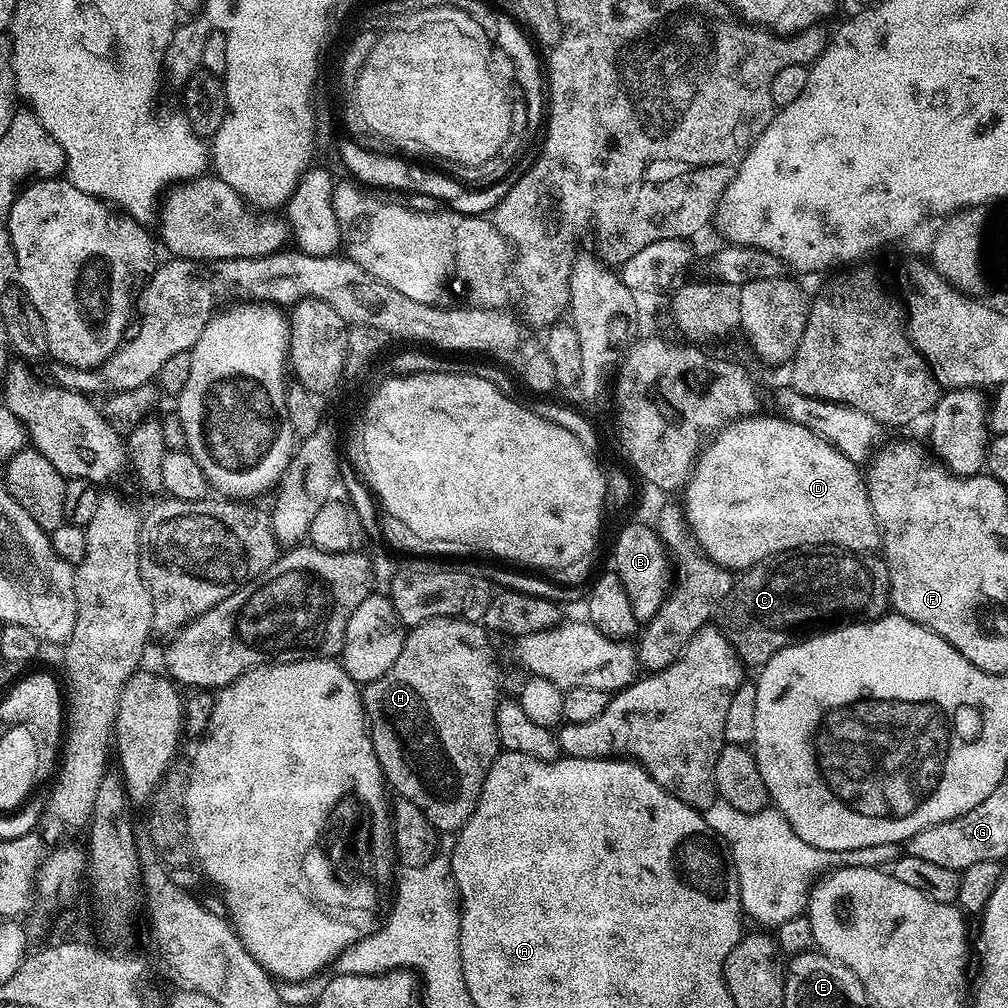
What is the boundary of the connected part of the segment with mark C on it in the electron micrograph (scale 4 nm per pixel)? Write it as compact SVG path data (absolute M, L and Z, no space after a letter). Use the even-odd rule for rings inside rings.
M809 546L779 552L752 568L743 569L733 579L730 594L721 600L714 620L745 665L762 666L778 650L811 633L815 624L843 626L849 622L881 620L889 615L891 602L888 567L879 555L847 552L845 548L831 546Z

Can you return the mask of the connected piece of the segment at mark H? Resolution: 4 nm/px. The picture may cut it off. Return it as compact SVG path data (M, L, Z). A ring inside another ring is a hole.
M443 616L442 618L430 618L426 622L409 627L406 632L406 640L410 645L410 650L405 650L398 654L398 662L382 674L374 682L363 685L362 699L364 701L364 718L368 722L368 735L372 738L372 752L378 758L381 770L384 771L384 779L387 787L401 800L414 802L430 818L430 822L440 834L456 834L463 828L464 824L474 814L478 798L482 794L482 786L486 782L486 774L490 766L500 755L500 739L498 738L498 726L496 725L496 709L498 699L496 700L496 679L499 678L500 672L496 669L496 652L492 649L493 637L486 631L483 623L475 620L460 620L456 616ZM448 644L480 644L484 652L444 652Z

